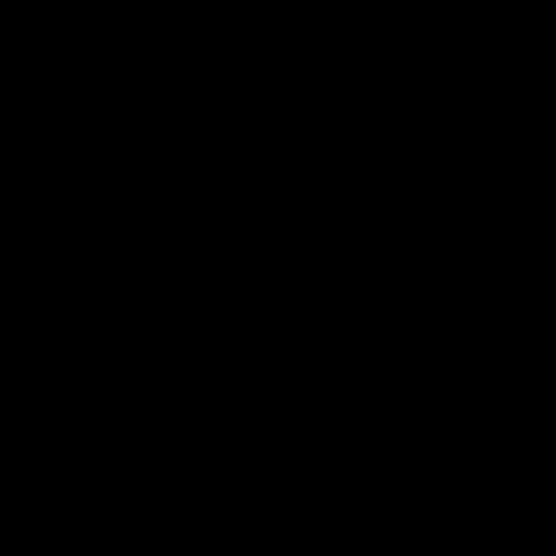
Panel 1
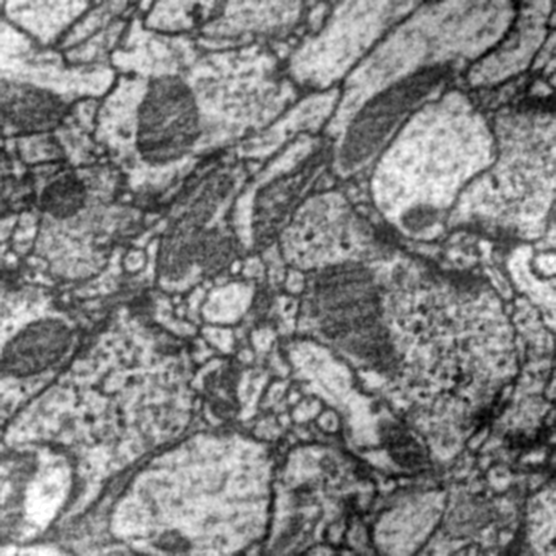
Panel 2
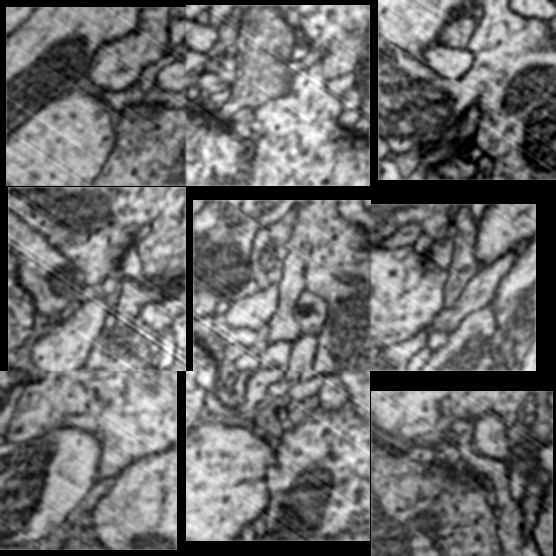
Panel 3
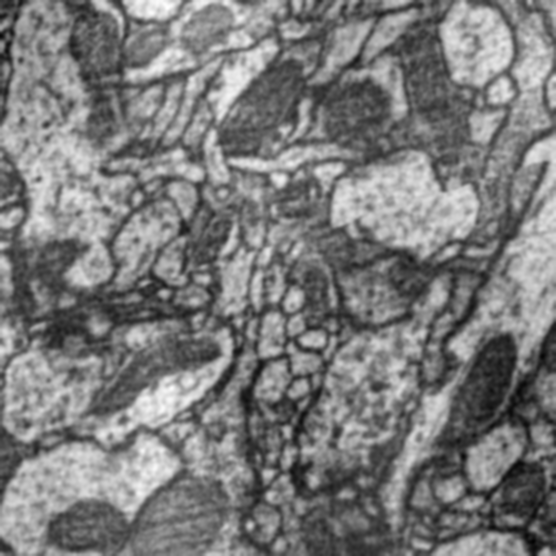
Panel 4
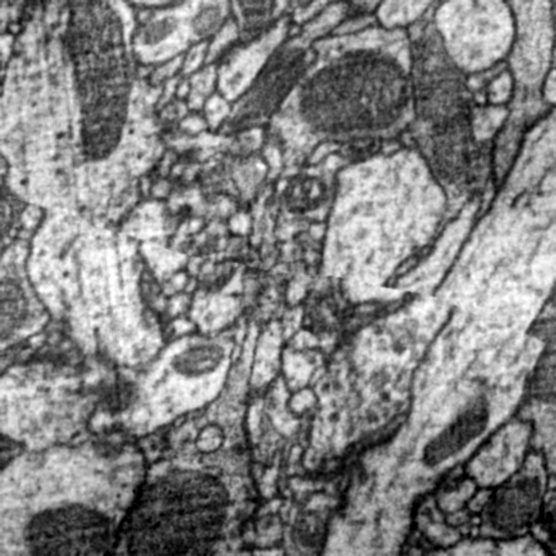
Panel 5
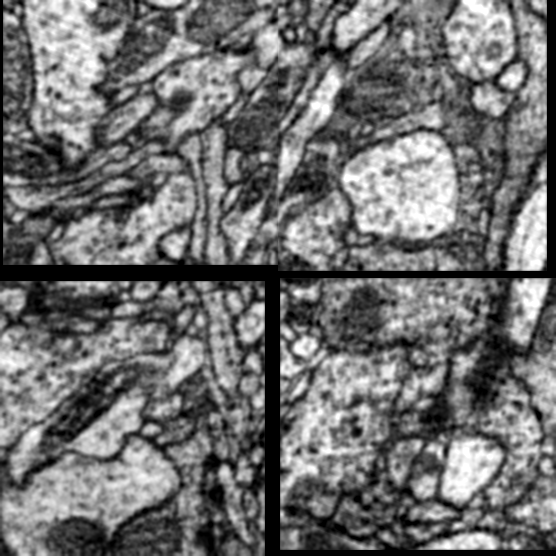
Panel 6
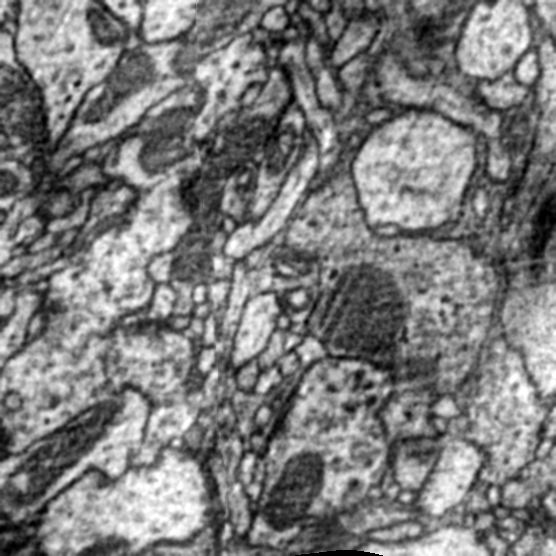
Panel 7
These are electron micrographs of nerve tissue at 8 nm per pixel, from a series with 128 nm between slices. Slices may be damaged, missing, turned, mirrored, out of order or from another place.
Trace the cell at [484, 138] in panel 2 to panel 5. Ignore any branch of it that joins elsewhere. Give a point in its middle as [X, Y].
[386, 209]

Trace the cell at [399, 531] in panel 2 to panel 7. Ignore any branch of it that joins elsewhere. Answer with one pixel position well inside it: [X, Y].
[457, 471]

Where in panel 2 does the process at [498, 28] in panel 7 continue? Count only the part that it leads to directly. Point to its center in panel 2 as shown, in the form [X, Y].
[514, 56]

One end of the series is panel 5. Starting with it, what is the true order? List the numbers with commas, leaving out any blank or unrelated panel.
5, 4, 6, 7, 3, 2

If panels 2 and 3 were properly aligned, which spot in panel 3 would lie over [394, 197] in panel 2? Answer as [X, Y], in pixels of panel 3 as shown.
[379, 395]

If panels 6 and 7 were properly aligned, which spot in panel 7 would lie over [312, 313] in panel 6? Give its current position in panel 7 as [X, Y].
[310, 305]

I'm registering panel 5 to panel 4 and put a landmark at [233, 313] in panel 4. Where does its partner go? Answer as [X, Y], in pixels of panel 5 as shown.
[230, 321]

